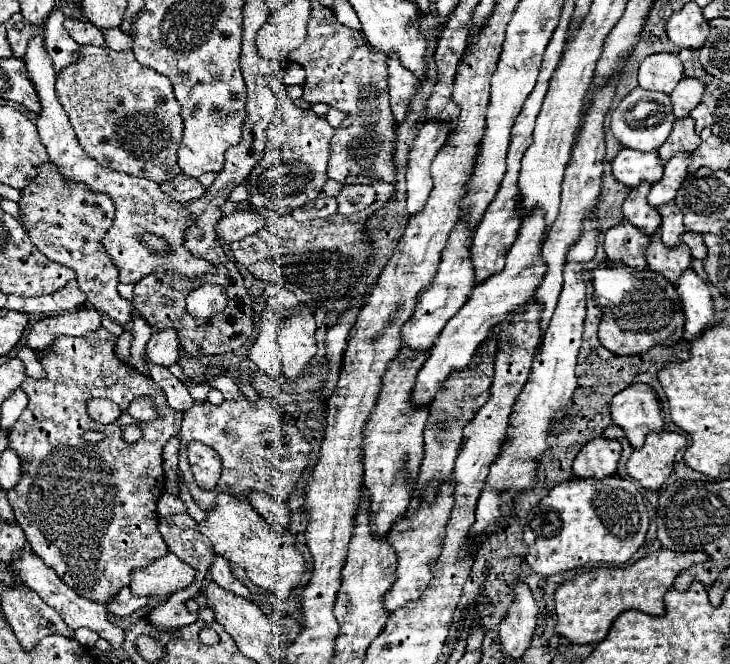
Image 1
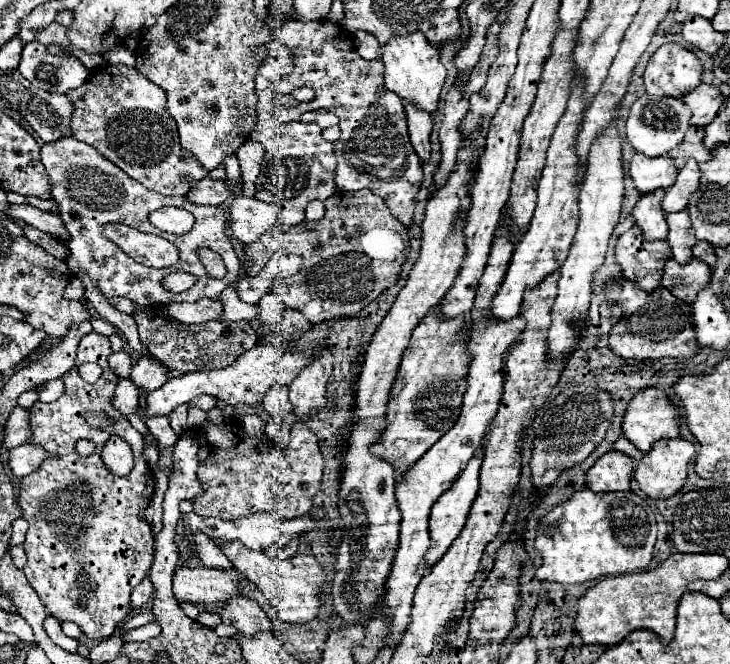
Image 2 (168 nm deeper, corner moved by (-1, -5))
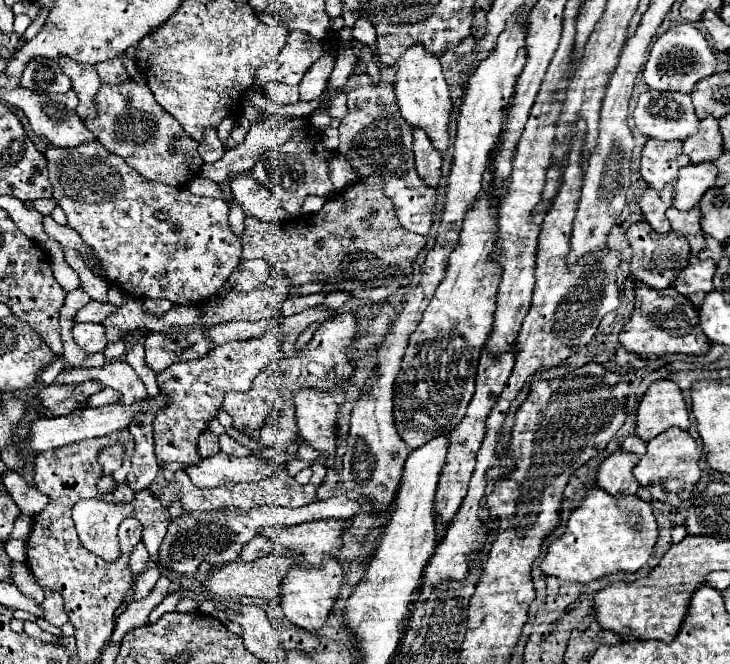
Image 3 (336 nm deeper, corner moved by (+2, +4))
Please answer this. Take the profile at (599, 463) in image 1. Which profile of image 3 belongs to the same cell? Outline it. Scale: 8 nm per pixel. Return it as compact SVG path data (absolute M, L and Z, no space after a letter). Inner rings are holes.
M617 450L615 454L607 456L597 474L597 484L611 496L617 494L637 494L639 482L633 476L633 468L639 464L639 456Z

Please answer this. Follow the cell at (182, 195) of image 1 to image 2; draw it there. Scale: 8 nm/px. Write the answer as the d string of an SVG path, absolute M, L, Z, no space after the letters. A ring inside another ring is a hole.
M204 177L194 185L194 189L190 189L190 193L186 195L186 201L194 205L222 205L230 195L232 195L232 189L228 187L226 181L212 181Z

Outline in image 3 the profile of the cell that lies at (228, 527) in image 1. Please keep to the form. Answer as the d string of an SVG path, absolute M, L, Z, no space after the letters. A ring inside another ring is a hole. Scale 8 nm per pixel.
M299 556L301 562L293 564L293 568L287 572L285 580L283 580L283 594L281 594L281 600L283 600L283 610L285 610L285 616L297 624L299 628L303 630L309 630L313 632L315 636L319 636L319 630L325 626L329 614L333 612L335 608L335 602L339 600L341 596L341 586L345 582L345 576L343 576L343 568L337 560L329 558L323 562L323 568L313 568L311 564L307 564L301 556Z

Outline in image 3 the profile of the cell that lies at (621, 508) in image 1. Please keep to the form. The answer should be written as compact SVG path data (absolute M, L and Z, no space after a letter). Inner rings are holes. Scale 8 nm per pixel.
M593 488L577 510L571 512L565 534L551 542L541 570L565 582L587 584L615 572L637 572L651 556L659 530L653 506L639 496L611 496Z

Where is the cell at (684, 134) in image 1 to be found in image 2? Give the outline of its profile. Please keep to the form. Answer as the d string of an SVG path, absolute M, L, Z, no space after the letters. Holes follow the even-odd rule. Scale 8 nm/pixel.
M690 127L690 129L686 131L686 137L684 137L682 145L674 147L674 149L668 153L668 157L674 161L674 165L676 165L678 169L682 169L682 165L686 165L688 159L696 159L698 163L710 159L710 151L704 149L702 137L704 137L704 129L702 129L702 127Z

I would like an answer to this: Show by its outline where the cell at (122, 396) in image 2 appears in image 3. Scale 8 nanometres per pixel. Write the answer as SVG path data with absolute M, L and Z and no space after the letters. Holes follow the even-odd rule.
M103 388L101 392L97 392L95 396L91 396L89 398L89 406L91 408L99 408L99 406L107 406L109 404L113 404L120 399L120 394L119 392L115 392L113 388Z

